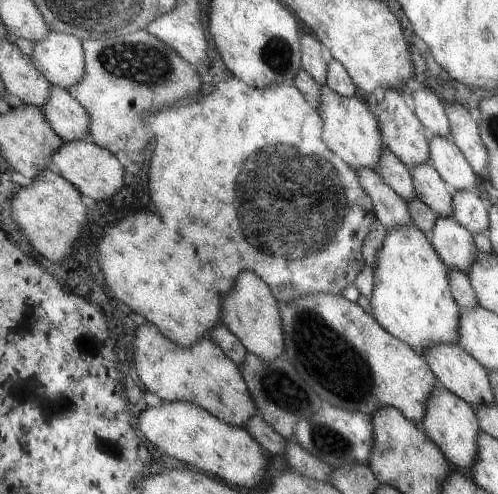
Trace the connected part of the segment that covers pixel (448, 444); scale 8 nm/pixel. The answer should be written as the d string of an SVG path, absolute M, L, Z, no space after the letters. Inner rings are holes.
M437 385L428 397L427 414L421 420L420 426L435 444L439 445L448 460L458 466L459 471L470 470L478 456L479 432L482 430L474 406L448 389Z

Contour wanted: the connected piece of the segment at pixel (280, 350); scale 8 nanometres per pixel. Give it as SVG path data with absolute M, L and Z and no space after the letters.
M242 272L236 278L236 286L232 292L221 296L222 324L226 325L232 334L247 348L248 353L259 356L264 361L274 360L284 354L283 320L279 313L278 301L266 282L254 272Z

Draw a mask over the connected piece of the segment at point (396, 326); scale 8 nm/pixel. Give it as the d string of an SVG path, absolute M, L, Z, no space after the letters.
M413 222L408 226L392 227L391 229L388 229L382 242L381 250L376 252L377 263L376 267L373 268L374 288L369 300L375 319L389 333L392 333L392 336L398 337L400 340L408 343L414 350L416 350L416 352L422 355L425 354L425 350L429 347L429 344L456 344L459 341L459 316L462 312L462 308L460 308L459 304L455 301L455 298L452 298L452 294L450 294L450 286L448 286L448 278L446 278L446 274L448 274L448 268L442 264L443 260L440 260L441 256L436 254L437 250L434 250L432 245L433 244L428 242L428 238L426 238L424 231L418 228L418 226L416 226Z

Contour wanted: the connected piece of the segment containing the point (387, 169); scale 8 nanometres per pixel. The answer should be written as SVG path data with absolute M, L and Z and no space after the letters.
M390 149L381 152L376 170L383 181L397 192L406 202L416 199L415 185L411 169L399 159Z

